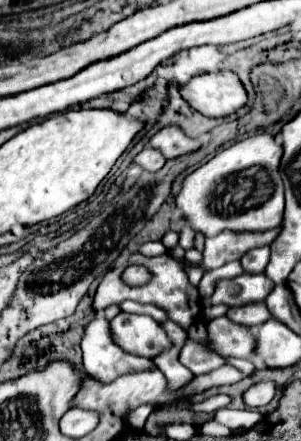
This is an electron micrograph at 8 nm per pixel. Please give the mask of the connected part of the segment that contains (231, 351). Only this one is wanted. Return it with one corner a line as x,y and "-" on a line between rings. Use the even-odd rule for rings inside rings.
216,318
206,324
208,342
206,348
224,356
224,358
250,358
254,352
256,340
252,330
230,322
228,318

